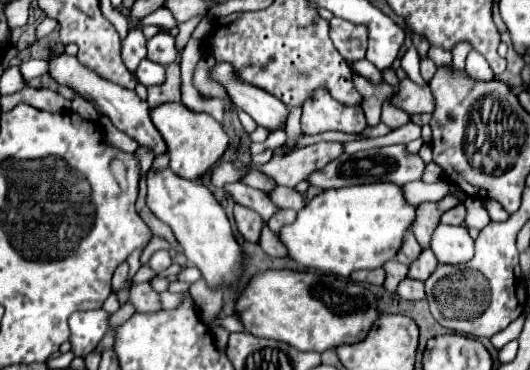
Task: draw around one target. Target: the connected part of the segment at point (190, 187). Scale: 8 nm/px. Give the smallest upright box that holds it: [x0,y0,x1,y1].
[146,168,242,288]

